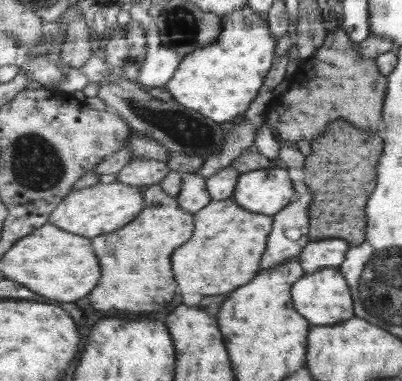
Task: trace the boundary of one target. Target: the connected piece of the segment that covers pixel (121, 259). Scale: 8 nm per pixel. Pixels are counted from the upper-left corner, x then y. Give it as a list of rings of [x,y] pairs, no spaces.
[[[161,184],[151,185],[143,193],[145,207],[130,224],[94,238],[96,253],[102,257],[104,277],[90,299],[96,309],[110,315],[122,311],[145,314],[162,311],[164,305],[172,301],[176,289],[170,269],[170,255],[194,231],[193,214],[182,209],[176,197],[166,194]]]

